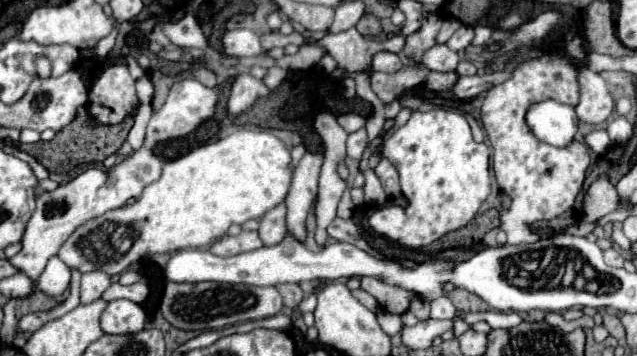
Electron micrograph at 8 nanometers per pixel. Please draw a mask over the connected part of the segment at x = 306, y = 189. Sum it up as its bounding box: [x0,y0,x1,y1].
[286,153,322,243]

